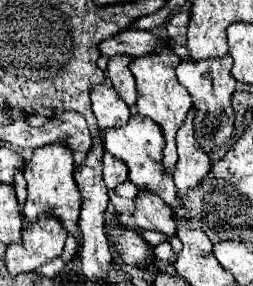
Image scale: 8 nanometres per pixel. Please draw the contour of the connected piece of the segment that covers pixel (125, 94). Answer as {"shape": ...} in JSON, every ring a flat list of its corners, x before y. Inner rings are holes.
{"shape":[[116,55,108,61,108,77,112,81,112,87,120,95,120,99,126,105,134,105,134,77,128,69,128,55]]}

